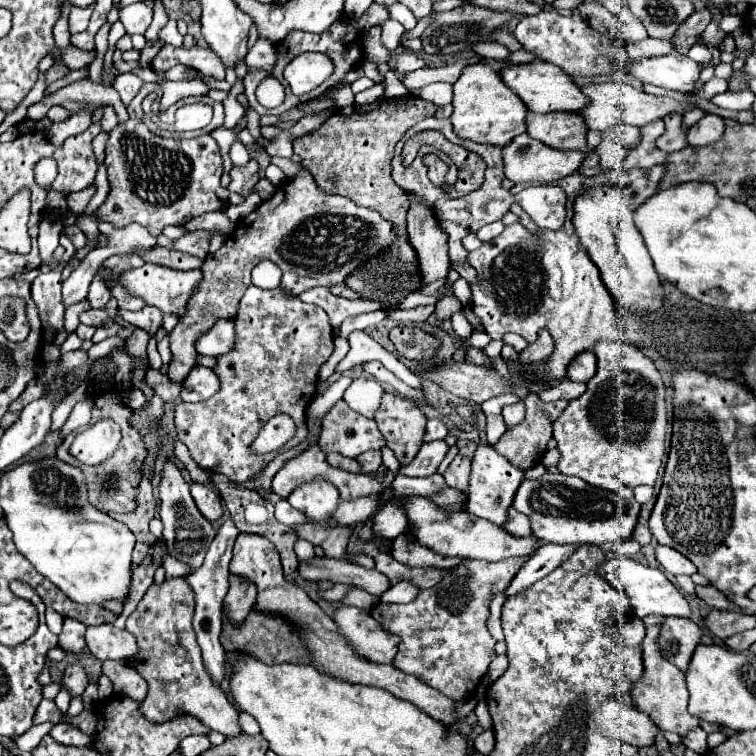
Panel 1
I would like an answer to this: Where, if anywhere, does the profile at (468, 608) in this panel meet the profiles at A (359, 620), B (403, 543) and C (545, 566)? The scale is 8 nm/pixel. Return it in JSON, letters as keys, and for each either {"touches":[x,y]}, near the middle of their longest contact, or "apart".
{"A":{"touches":[388,632]},"B":{"touches":[454,565]},"C":{"touches":[514,577]}}

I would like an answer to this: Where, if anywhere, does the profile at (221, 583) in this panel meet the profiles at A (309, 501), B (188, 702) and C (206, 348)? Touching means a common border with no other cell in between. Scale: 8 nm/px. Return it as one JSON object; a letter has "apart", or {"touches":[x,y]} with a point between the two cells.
{"A":"apart","B":{"touches":[196,635]},"C":"apart"}

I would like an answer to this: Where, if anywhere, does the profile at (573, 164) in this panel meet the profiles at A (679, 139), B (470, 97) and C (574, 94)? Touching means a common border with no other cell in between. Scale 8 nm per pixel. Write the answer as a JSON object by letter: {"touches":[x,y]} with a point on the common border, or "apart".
{"A":"apart","B":{"touches":[513,138]},"C":"apart"}

